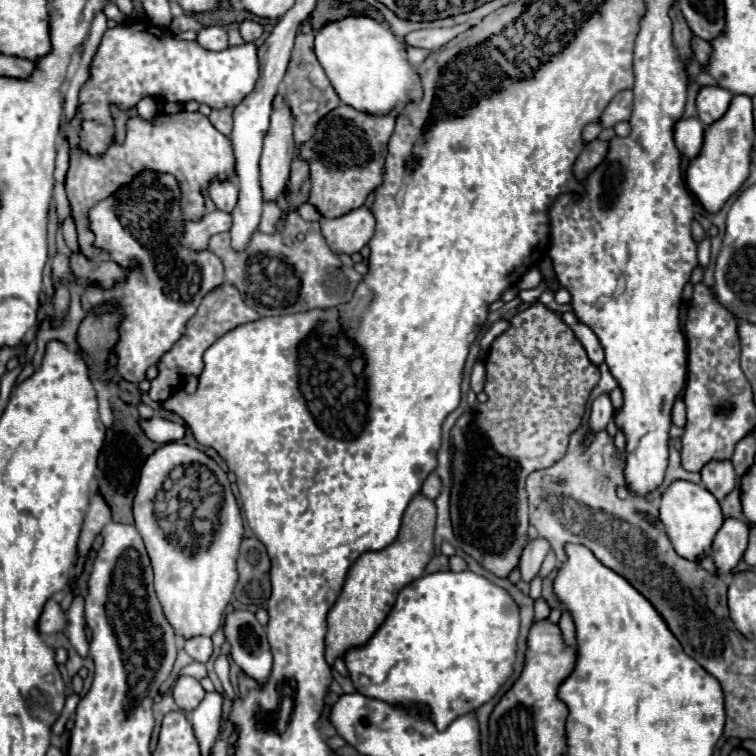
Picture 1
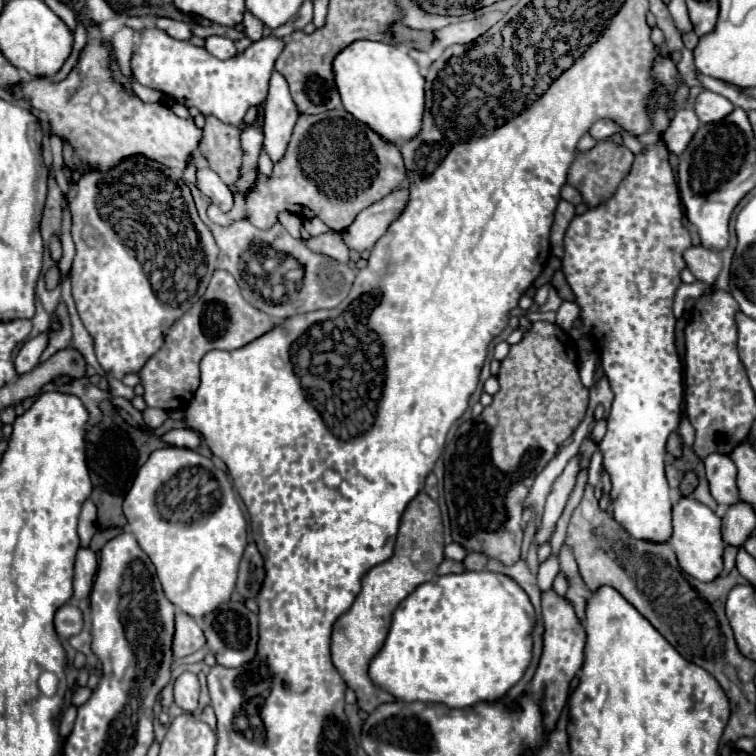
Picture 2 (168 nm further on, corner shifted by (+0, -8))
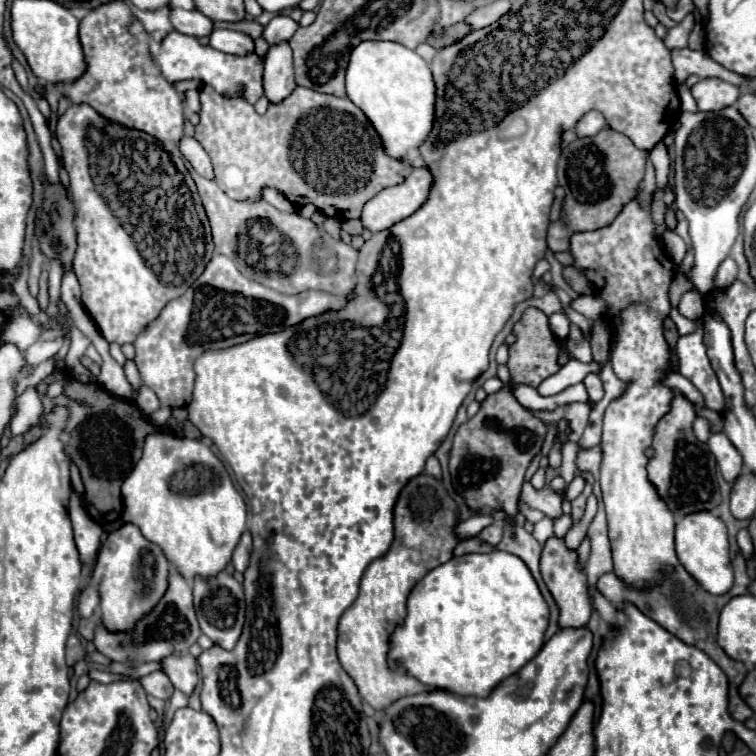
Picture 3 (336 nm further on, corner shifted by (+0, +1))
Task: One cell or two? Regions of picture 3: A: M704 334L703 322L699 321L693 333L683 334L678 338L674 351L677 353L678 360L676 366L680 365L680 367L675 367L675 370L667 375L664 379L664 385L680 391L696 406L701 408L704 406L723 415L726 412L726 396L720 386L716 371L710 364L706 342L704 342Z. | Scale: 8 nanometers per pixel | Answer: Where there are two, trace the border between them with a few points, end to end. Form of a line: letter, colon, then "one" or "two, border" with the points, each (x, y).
A: two, border (675, 370), (700, 394), (703, 405)

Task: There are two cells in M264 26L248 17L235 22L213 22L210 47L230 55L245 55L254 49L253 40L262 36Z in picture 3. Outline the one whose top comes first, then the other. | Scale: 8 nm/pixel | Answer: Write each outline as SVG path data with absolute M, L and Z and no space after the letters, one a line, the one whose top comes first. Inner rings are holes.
M248 17L240 21L235 22L213 22L213 28L220 29L232 29L234 31L241 31L248 35L251 39L256 40L262 36L264 26L257 21L254 21Z
M213 28L209 36L210 47L230 55L245 55L254 49L253 39L241 31Z

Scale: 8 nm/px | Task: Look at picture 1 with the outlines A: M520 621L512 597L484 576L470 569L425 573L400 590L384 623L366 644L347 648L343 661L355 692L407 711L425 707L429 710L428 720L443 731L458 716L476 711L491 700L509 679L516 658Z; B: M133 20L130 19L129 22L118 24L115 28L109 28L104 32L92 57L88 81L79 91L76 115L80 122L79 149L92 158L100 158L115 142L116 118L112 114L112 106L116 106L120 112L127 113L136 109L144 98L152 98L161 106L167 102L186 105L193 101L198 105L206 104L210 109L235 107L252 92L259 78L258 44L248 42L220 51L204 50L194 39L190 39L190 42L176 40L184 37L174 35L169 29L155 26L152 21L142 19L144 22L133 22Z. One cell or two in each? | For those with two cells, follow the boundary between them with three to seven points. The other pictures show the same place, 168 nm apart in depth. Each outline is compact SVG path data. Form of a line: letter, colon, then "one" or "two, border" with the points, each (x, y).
A: one
B: one

